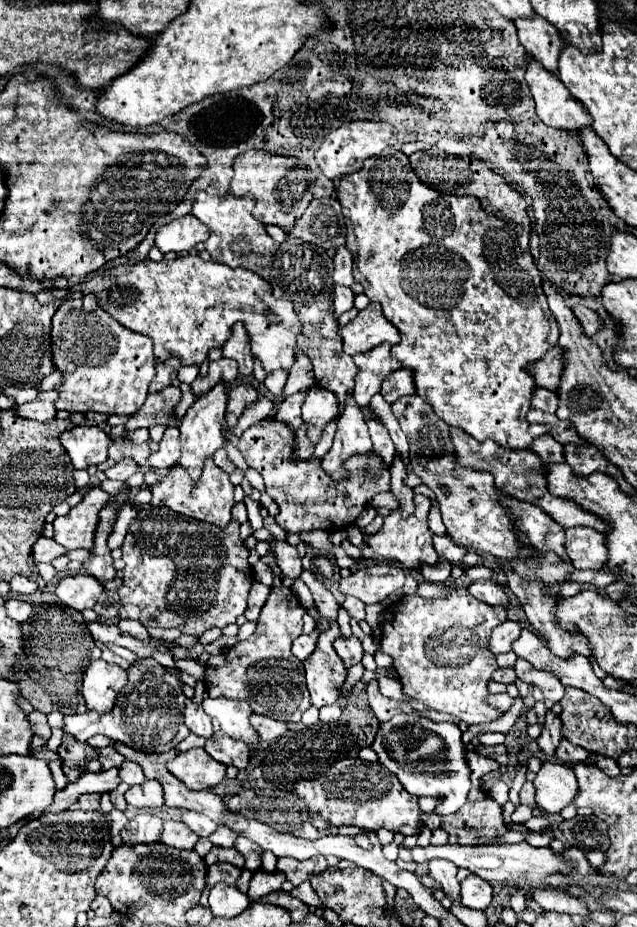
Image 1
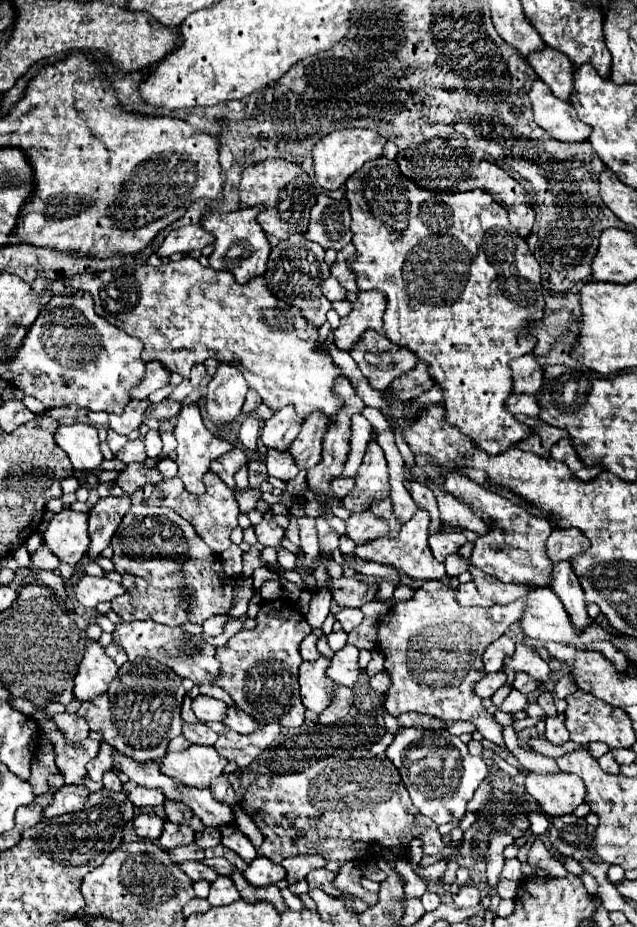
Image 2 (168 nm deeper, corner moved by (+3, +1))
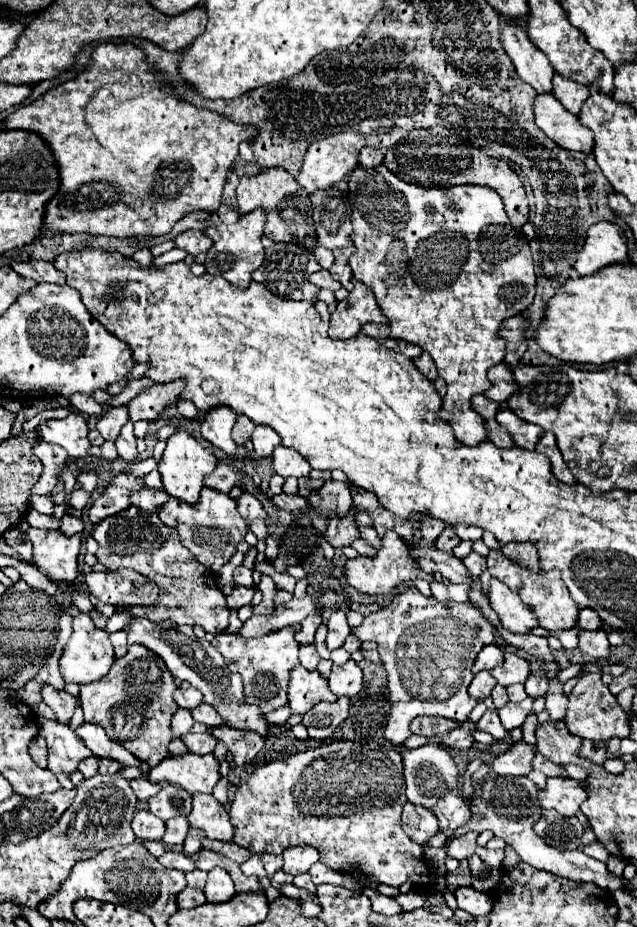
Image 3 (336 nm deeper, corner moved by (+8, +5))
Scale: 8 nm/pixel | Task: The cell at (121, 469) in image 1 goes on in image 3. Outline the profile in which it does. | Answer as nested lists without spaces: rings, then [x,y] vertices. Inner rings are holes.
[[[143,486],[141,490],[133,492],[131,494],[131,504],[139,506],[141,510],[149,510],[149,512],[155,512],[157,506],[161,506],[163,502],[167,502],[169,494],[165,490],[151,490],[149,486]]]

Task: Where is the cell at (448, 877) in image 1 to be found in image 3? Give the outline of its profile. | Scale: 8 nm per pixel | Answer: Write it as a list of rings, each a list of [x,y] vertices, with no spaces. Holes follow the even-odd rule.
[[[407,802],[403,806],[401,820],[403,820],[403,830],[407,832],[407,836],[421,846],[439,832],[435,814],[431,814],[429,810],[423,810],[419,806],[413,806],[411,802]]]

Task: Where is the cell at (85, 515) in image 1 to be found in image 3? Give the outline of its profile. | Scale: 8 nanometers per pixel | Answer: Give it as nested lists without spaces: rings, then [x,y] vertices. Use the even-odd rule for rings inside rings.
[[[27,528],[33,542],[33,564],[51,580],[73,582],[77,578],[77,554],[81,546],[81,532],[67,536],[57,530]]]

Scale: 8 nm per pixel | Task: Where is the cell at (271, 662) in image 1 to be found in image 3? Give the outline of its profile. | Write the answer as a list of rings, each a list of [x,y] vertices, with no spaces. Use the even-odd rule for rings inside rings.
[[[293,626],[273,630],[273,632],[267,632],[257,638],[243,638],[239,634],[223,632],[223,634],[217,634],[211,644],[225,656],[229,670],[241,674],[247,704],[259,706],[261,714],[269,714],[269,712],[289,704],[289,698],[287,698],[289,672],[293,666],[299,664],[299,658],[297,658],[299,644],[295,640]]]

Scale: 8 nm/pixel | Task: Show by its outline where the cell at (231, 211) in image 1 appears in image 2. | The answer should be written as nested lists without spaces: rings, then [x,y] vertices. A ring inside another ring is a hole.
[[[262,206],[240,208],[238,212],[230,214],[210,214],[202,220],[202,228],[214,234],[214,252],[210,256],[210,266],[214,270],[226,270],[230,272],[238,284],[246,284],[254,276],[262,276],[266,270],[268,254],[270,254],[270,242],[266,240],[266,234],[262,226],[256,222],[256,214],[262,210]]]

